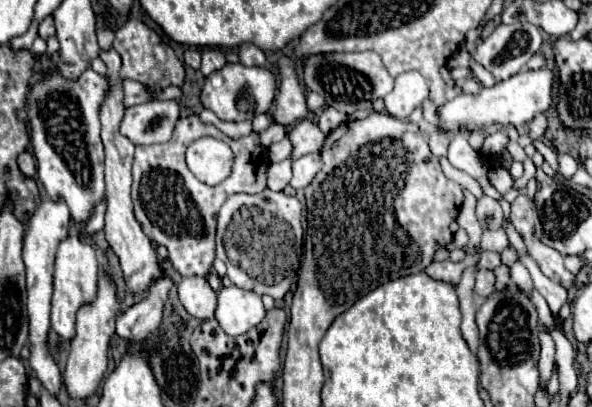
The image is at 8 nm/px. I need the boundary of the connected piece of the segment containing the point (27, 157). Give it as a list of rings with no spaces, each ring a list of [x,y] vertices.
[[[23,152],[21,156],[19,156],[19,168],[21,168],[21,172],[25,174],[25,176],[35,176],[37,174],[37,168],[35,168],[35,156],[33,154],[29,154],[29,152]]]

